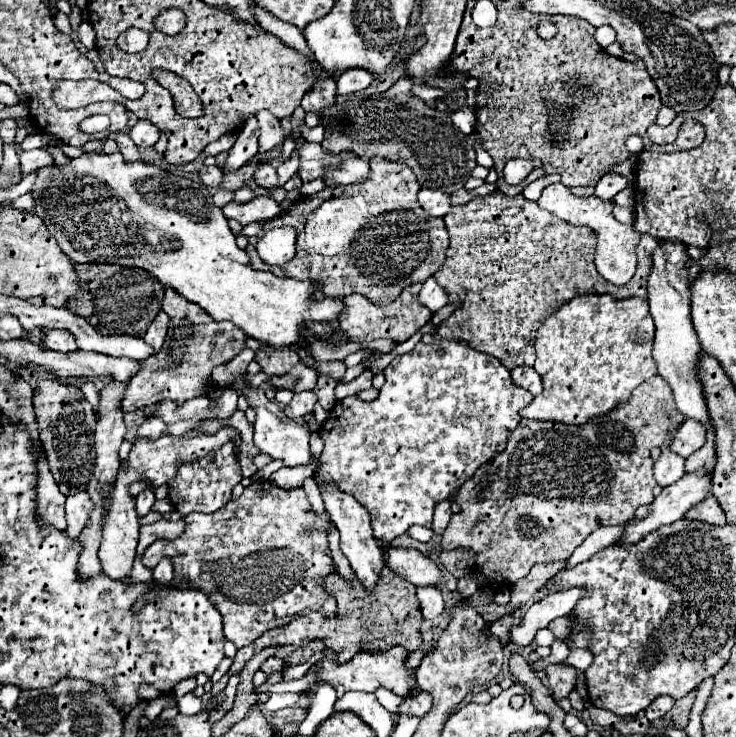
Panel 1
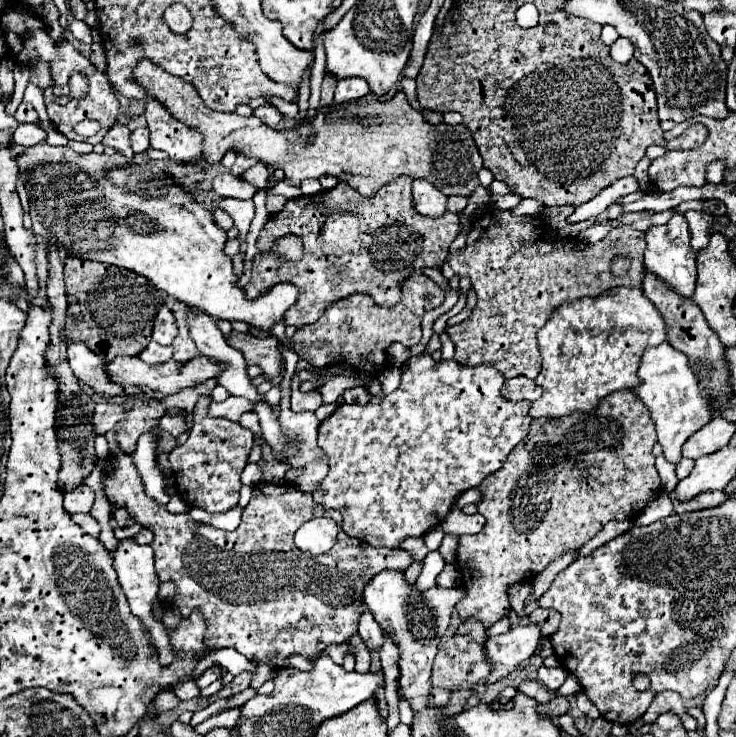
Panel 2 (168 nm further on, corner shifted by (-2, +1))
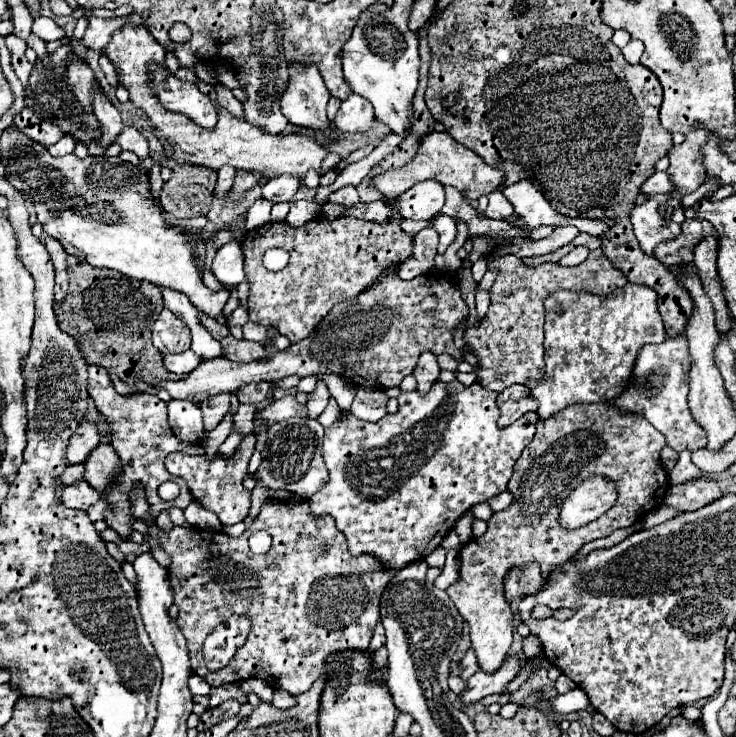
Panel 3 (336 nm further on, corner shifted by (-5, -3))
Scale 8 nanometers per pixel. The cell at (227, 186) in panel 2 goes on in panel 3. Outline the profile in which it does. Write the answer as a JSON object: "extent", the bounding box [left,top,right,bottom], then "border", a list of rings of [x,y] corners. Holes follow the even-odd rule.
{"extent":[263,176,301,202],"border":[[[279,176],[279,178],[271,178],[265,186],[263,186],[263,198],[271,200],[271,202],[291,202],[291,198],[295,196],[295,192],[299,190],[301,180],[295,176]]]}

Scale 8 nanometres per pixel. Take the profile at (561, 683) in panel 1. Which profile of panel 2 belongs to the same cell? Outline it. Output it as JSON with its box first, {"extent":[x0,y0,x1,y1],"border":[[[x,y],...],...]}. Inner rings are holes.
{"extent":[538,696,568,716],"border":[[[554,696],[548,704],[540,704],[538,712],[542,712],[544,716],[562,716],[568,710],[568,698],[566,696]]]}

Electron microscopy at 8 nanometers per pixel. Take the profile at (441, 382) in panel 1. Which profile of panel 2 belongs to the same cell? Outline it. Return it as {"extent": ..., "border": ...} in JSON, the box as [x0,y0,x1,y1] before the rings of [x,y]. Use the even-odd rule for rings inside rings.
{"extent":[312,354,532,548],"border":[[[420,354],[420,356],[412,356],[402,364],[402,380],[400,386],[382,398],[380,404],[340,404],[336,408],[336,412],[326,418],[320,424],[318,430],[318,446],[326,452],[328,456],[328,476],[324,478],[324,482],[320,482],[320,488],[316,488],[316,492],[312,492],[314,502],[322,504],[326,510],[334,508],[342,514],[344,518],[344,526],[342,530],[348,532],[348,536],[366,540],[370,546],[388,546],[388,548],[398,548],[398,544],[408,538],[408,536],[422,536],[424,532],[428,532],[430,528],[436,528],[442,518],[448,514],[448,510],[452,508],[452,504],[456,502],[456,498],[470,490],[476,488],[488,474],[492,474],[494,470],[500,468],[500,464],[504,464],[506,456],[510,454],[510,450],[528,434],[528,426],[532,422],[532,418],[528,416],[528,408],[532,402],[522,400],[522,402],[510,402],[504,400],[504,396],[500,396],[500,390],[504,386],[506,378],[500,376],[500,370],[494,364],[478,364],[476,368],[468,368],[468,364],[456,364],[456,360],[434,360],[430,354]]]}

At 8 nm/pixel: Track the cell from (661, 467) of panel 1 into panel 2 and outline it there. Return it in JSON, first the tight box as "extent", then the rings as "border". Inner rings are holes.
{"extent":[634,342,710,464],"border":[[[668,342],[644,350],[638,376],[642,384],[634,388],[634,392],[640,396],[640,400],[648,406],[652,414],[658,442],[664,450],[664,458],[672,464],[678,464],[682,460],[682,444],[688,440],[688,436],[692,436],[710,420],[708,402],[700,392],[698,380],[690,370],[686,356],[682,352],[676,352],[676,348],[672,348]]]}

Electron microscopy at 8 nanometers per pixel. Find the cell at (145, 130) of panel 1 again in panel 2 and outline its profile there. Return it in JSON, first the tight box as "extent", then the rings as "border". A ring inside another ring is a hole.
{"extent":[130,128,150,154],"border":[[[136,128],[136,130],[130,134],[130,144],[132,144],[132,150],[134,150],[136,154],[146,152],[148,146],[150,146],[150,132],[148,132],[148,128]]]}

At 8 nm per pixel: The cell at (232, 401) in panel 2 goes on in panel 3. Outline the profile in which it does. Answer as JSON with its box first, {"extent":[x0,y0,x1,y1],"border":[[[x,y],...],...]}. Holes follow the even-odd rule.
{"extent":[257,396,307,424],"border":[[[283,396],[279,400],[273,400],[271,406],[267,406],[263,412],[259,412],[257,418],[275,424],[279,420],[287,420],[293,416],[307,416],[307,408],[295,400],[295,396]]]}

